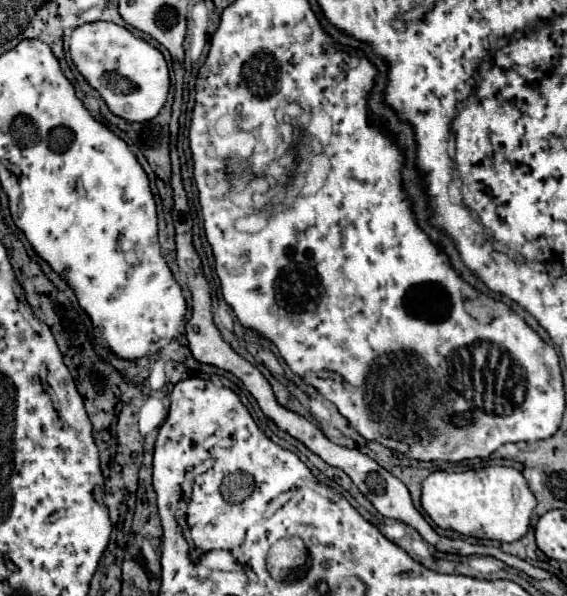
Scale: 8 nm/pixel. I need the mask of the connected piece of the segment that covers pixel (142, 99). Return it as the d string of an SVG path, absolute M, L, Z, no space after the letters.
M106 21L80 25L70 39L70 55L82 77L102 95L108 109L126 121L150 121L166 103L170 73L162 51L132 35L126 27Z

